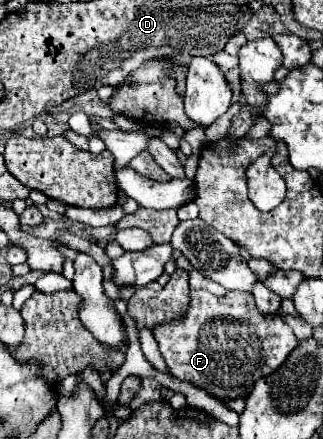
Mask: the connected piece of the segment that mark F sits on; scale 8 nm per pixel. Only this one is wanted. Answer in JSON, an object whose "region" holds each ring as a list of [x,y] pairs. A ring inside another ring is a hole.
{"region":[[[207,289],[193,291],[191,339],[169,333],[159,341],[167,369],[179,381],[189,381],[217,399],[239,399],[251,393],[255,379],[271,375],[297,347],[297,337],[281,315],[261,315],[249,293],[231,291],[223,297]],[[257,373],[257,377],[255,377]]]}

